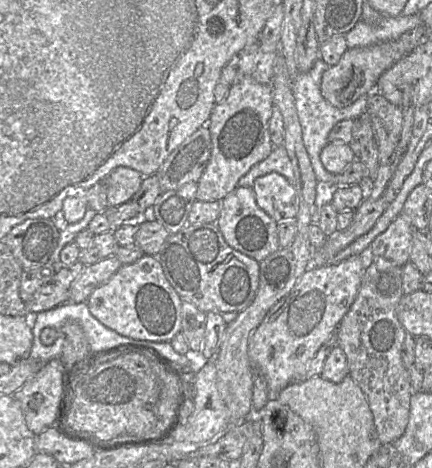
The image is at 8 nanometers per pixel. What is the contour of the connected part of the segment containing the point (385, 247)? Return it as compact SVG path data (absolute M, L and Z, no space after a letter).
M400 214L372 241L372 254L402 267L409 262L414 231L408 219Z

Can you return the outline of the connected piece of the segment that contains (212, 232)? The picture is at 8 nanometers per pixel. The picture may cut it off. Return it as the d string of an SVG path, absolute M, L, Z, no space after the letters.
M216 223L187 224L180 231L170 234L161 250L153 256L161 263L167 280L181 300L194 304L204 313L241 312L252 303L259 286L259 262L230 247Z

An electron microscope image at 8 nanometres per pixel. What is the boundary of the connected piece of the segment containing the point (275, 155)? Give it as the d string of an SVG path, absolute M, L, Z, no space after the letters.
M284 145L274 147L267 158L255 164L244 176L239 179L238 186L253 187L256 178L270 172L277 172L281 174L295 188L293 166Z

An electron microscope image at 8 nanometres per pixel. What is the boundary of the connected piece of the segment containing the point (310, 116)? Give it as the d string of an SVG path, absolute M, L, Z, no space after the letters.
M317 59L313 67L306 73L299 73L293 81L293 95L295 98L295 107L302 131L302 139L305 149L308 153L313 171L319 184L325 190L326 196L336 187L335 175L328 172L320 159L320 153L323 147L329 142L328 135L331 129L340 121L353 119L357 120L366 112L368 96L361 96L351 105L344 108L336 108L327 102L321 95L320 84L323 73L329 66L321 59Z

